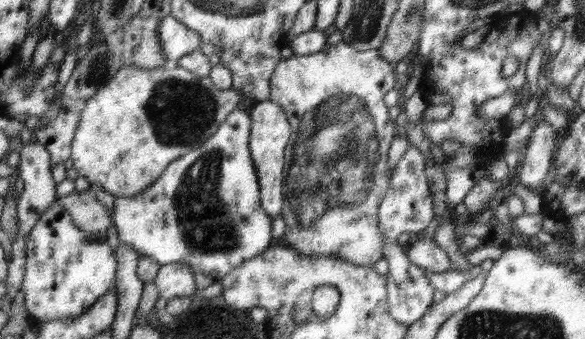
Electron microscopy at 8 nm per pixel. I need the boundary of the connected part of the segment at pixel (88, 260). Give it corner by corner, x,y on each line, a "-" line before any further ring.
54,200
50,207
40,215
38,222
25,236
26,265
21,292
25,300
26,311
30,318
40,322
54,321
57,319
76,319
86,313
107,290
115,283
117,273
117,258
110,245
105,242
88,242
86,234
72,222
70,213
64,205

